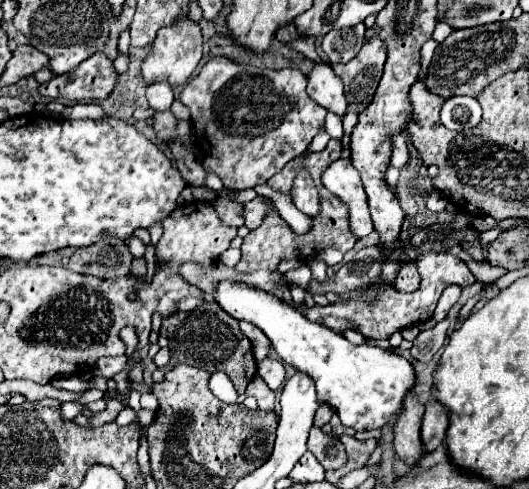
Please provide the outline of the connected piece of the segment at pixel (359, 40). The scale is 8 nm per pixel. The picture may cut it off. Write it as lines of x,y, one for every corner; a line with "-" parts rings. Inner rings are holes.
356,24
344,30
330,30
322,40
322,50
326,52
328,60
334,62
350,62
364,44
364,24

